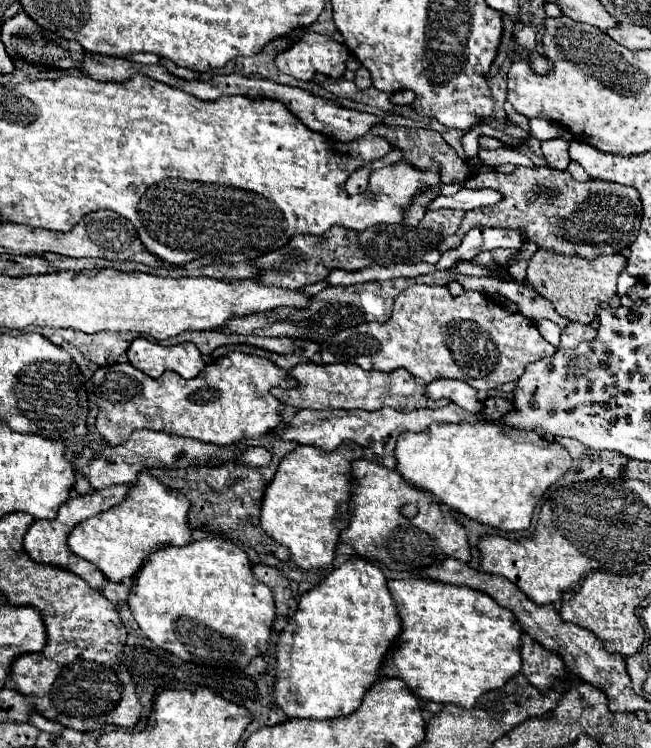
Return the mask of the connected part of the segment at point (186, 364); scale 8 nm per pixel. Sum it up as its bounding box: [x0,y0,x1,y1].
[127,338,205,378]

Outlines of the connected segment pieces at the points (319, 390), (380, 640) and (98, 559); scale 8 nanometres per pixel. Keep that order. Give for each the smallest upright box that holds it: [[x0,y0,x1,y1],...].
[[271,364,449,410],[273,558,401,720],[67,470,191,582]]

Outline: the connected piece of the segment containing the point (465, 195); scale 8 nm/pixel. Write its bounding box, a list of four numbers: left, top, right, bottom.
[427,188,501,210]

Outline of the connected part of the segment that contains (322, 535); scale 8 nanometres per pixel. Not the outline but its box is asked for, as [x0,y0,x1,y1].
[259,442,363,568]

